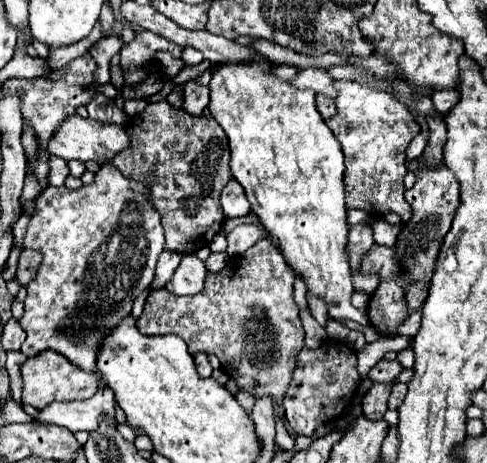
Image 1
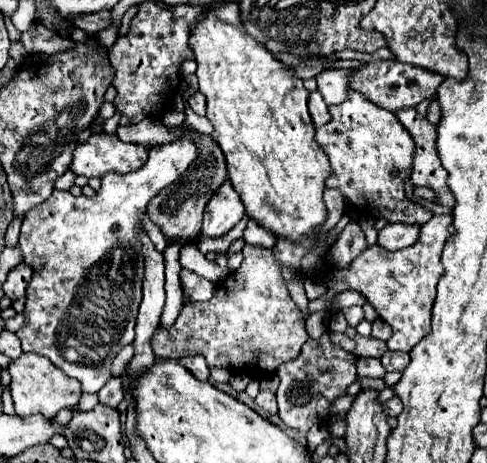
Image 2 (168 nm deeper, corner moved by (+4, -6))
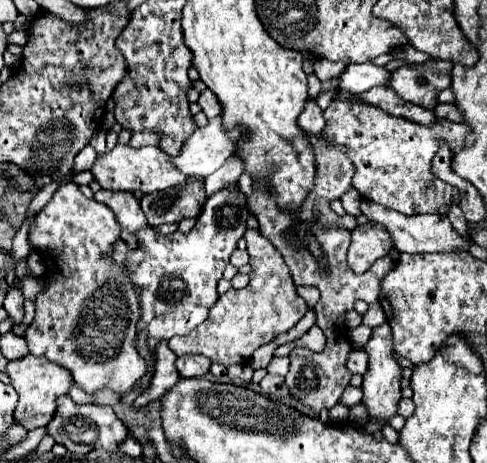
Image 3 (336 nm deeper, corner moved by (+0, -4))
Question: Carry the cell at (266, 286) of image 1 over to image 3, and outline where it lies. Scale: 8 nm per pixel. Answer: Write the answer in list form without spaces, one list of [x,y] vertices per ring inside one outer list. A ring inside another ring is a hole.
[[[246,229],[244,239],[248,243],[250,253],[250,281],[244,289],[228,289],[216,305],[210,309],[208,319],[198,325],[198,329],[188,335],[172,337],[168,341],[170,349],[180,357],[188,353],[206,355],[212,363],[222,363],[226,367],[236,363],[248,363],[252,353],[270,343],[280,333],[292,329],[308,311],[306,301],[296,293],[296,285],[282,261],[282,255],[274,249],[274,245],[262,237],[258,231]]]

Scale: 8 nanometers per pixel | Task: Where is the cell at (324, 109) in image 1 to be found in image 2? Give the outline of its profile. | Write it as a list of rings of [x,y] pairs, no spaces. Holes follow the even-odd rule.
[[[312,91],[308,97],[308,109],[310,109],[310,117],[314,121],[316,127],[322,127],[326,121],[330,121],[330,113],[328,113],[328,105],[324,103],[322,95],[318,91]]]

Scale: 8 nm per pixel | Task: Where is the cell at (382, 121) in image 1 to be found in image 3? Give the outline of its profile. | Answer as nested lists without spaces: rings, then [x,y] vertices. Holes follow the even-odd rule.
[[[334,99],[324,111],[324,119],[326,129],[322,131],[322,137],[328,145],[342,147],[348,159],[354,163],[356,173],[352,177],[352,187],[364,201],[380,203],[402,215],[446,215],[448,207],[460,201],[458,189],[432,175],[430,161],[440,139],[448,141],[452,153],[462,149],[464,135],[470,131],[466,129],[466,123],[438,119],[432,127],[424,127],[402,117],[392,117],[376,105],[344,99]]]

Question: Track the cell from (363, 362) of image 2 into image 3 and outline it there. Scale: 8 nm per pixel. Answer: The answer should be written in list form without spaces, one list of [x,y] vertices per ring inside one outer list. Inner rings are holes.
[[[354,349],[346,361],[346,367],[350,369],[350,373],[364,375],[368,371],[368,353],[364,349]]]

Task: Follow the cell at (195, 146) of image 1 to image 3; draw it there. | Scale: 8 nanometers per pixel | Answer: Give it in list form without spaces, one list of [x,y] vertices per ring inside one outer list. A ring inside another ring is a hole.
[[[188,177],[182,187],[144,195],[140,205],[146,213],[148,225],[156,227],[162,223],[180,223],[186,217],[198,217],[206,199],[208,193],[204,189],[204,179]]]

